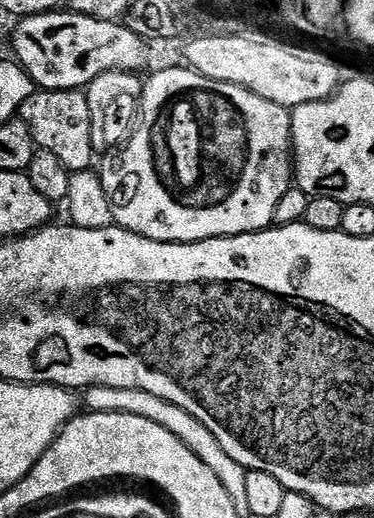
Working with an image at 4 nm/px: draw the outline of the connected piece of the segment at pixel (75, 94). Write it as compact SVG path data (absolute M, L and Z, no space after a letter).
M38 89L24 102L20 120L28 123L28 131L32 131L39 149L52 151L71 173L84 173L93 166L90 164L96 160L96 154L92 147L92 111L88 111L88 99L82 89Z

